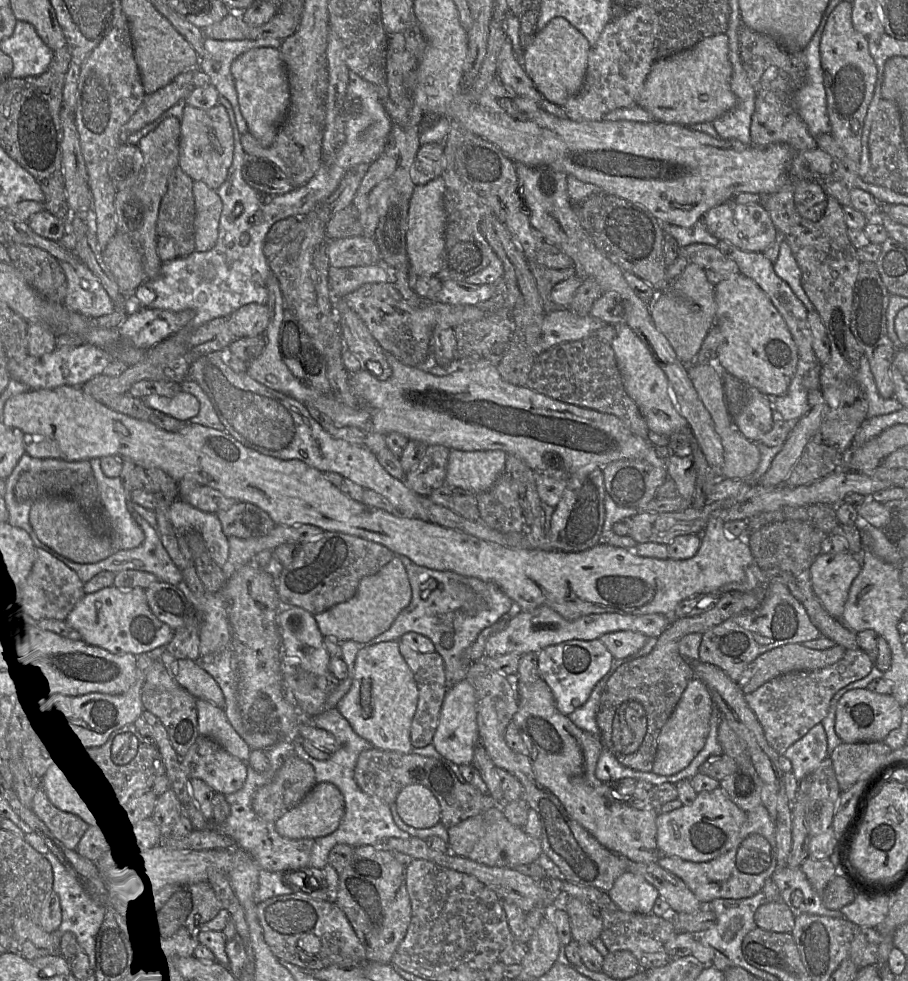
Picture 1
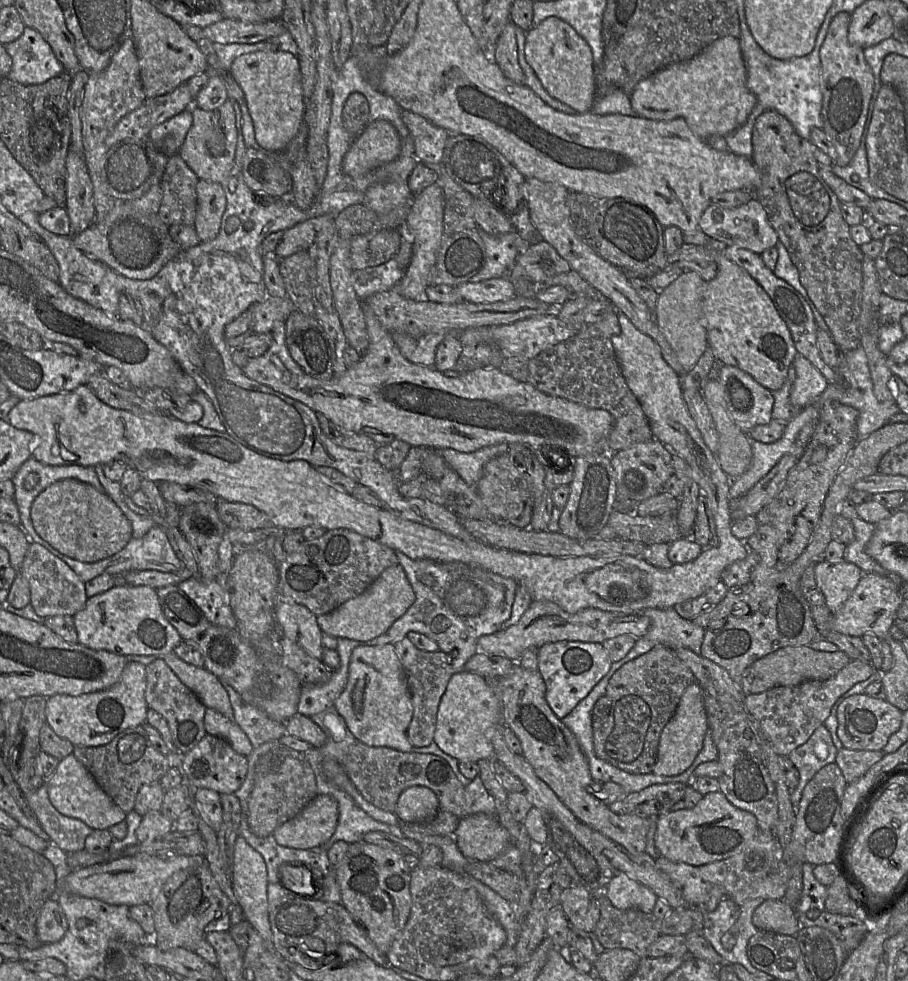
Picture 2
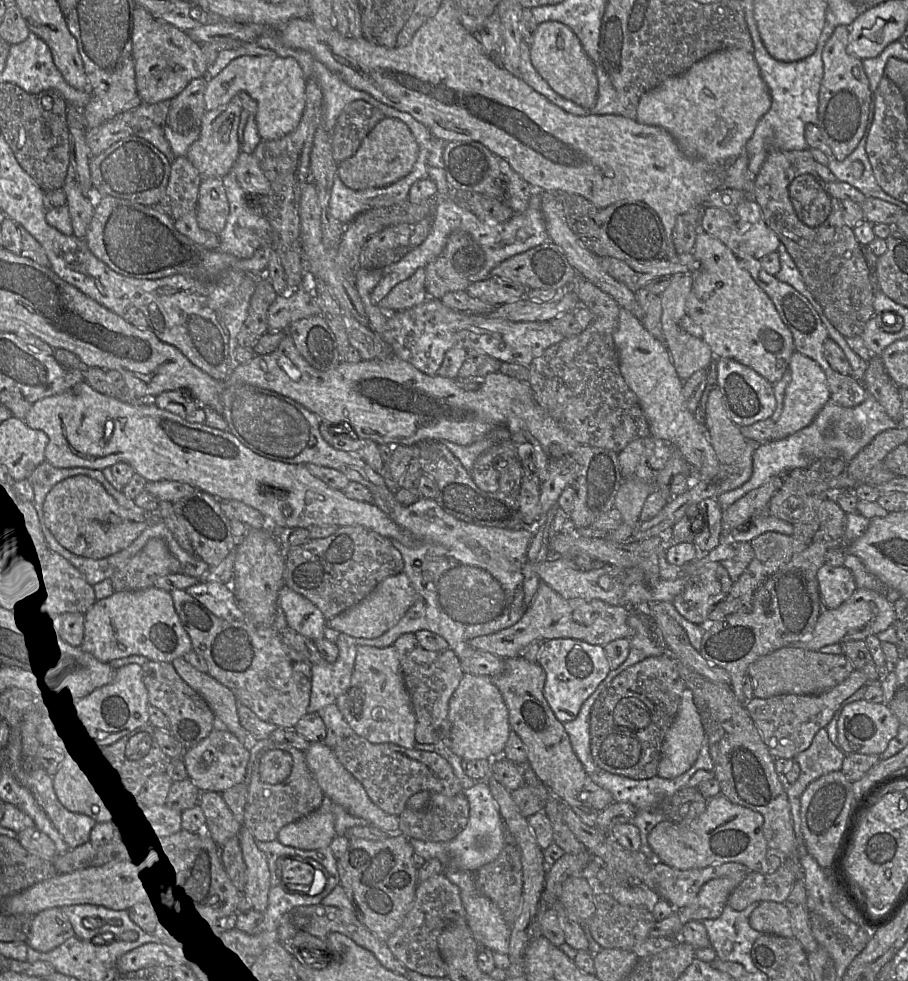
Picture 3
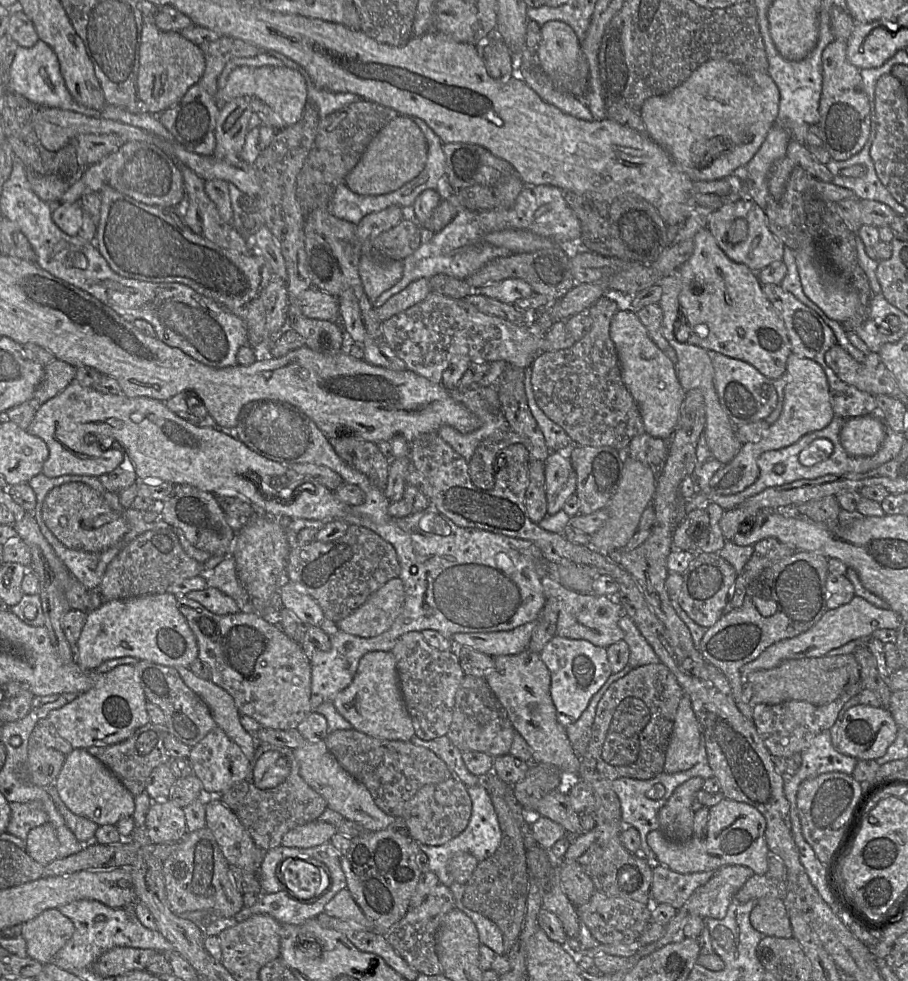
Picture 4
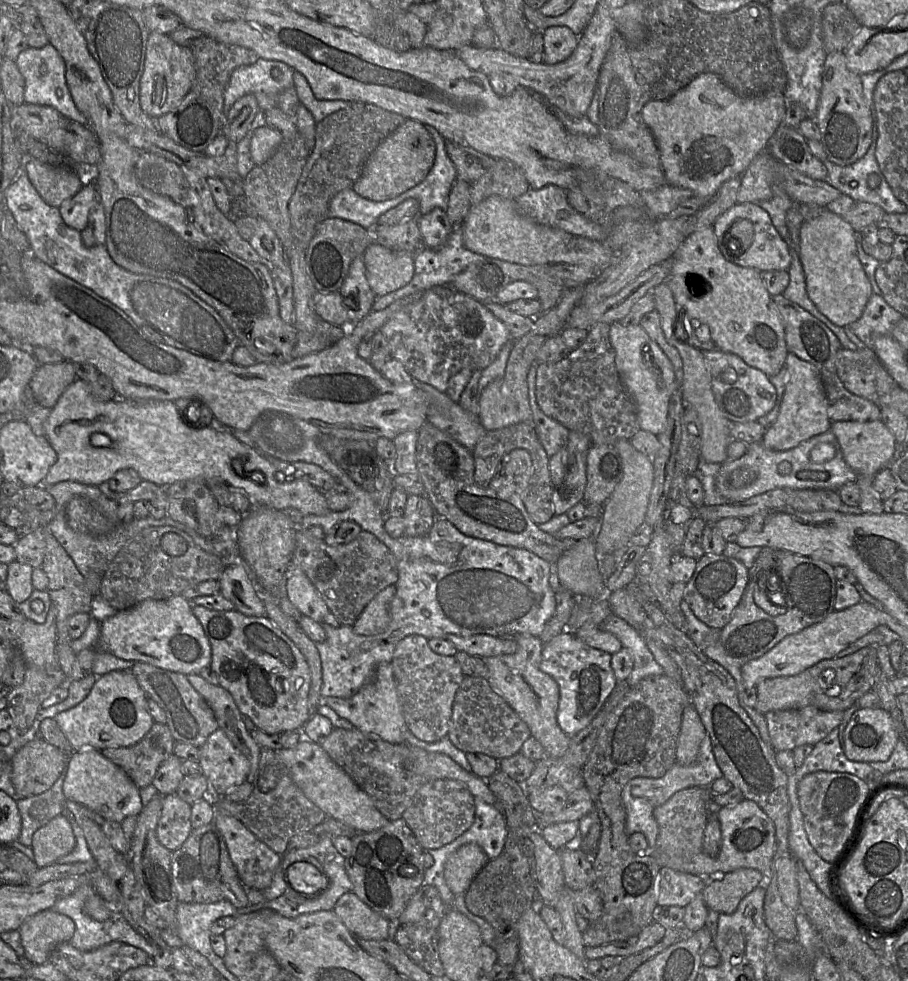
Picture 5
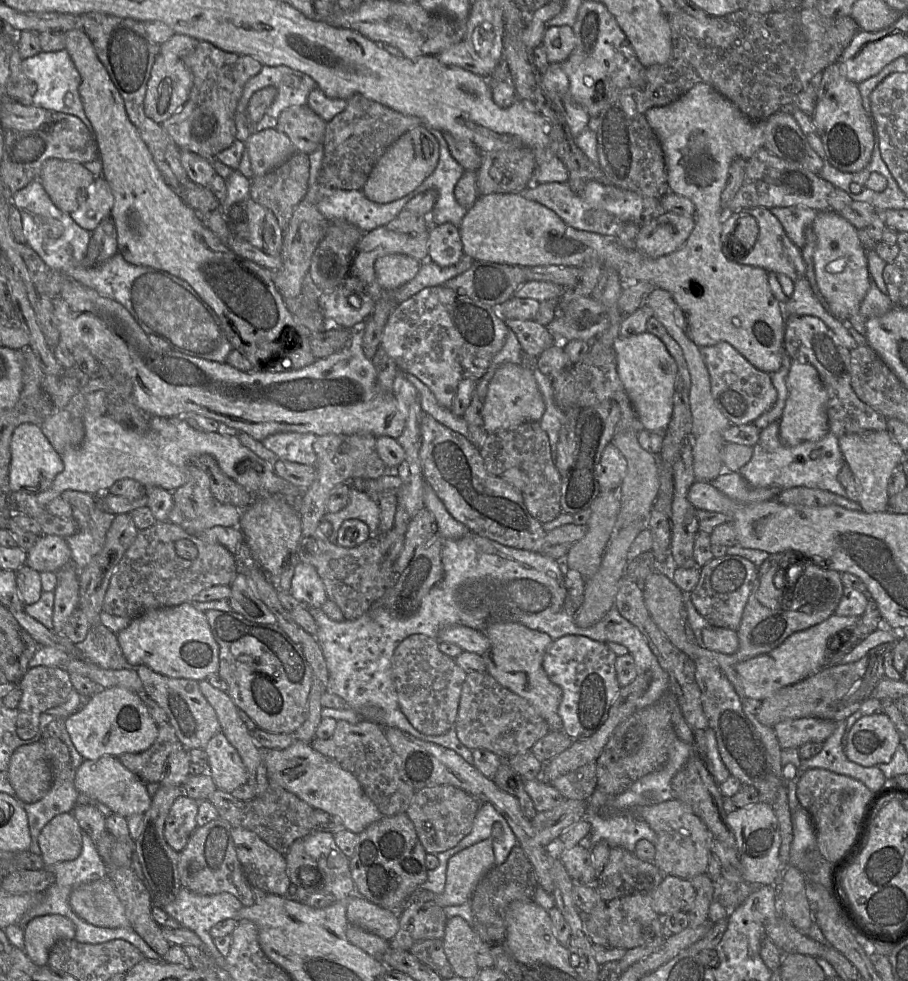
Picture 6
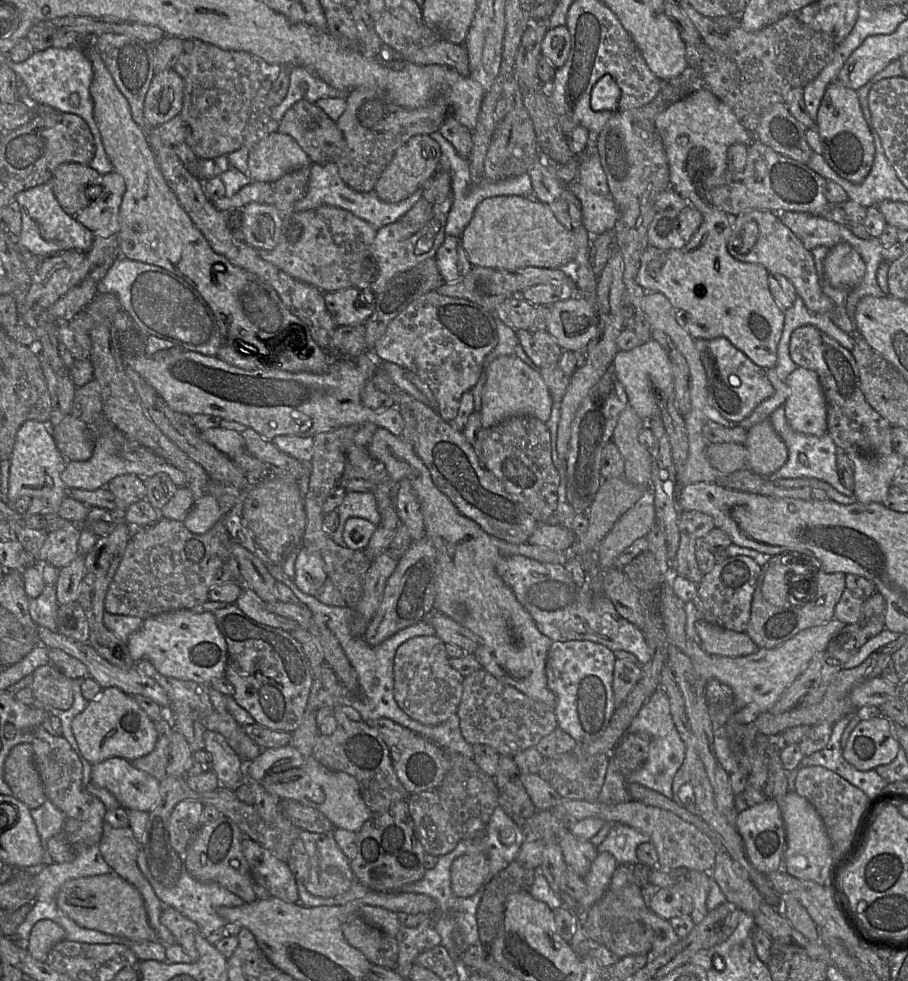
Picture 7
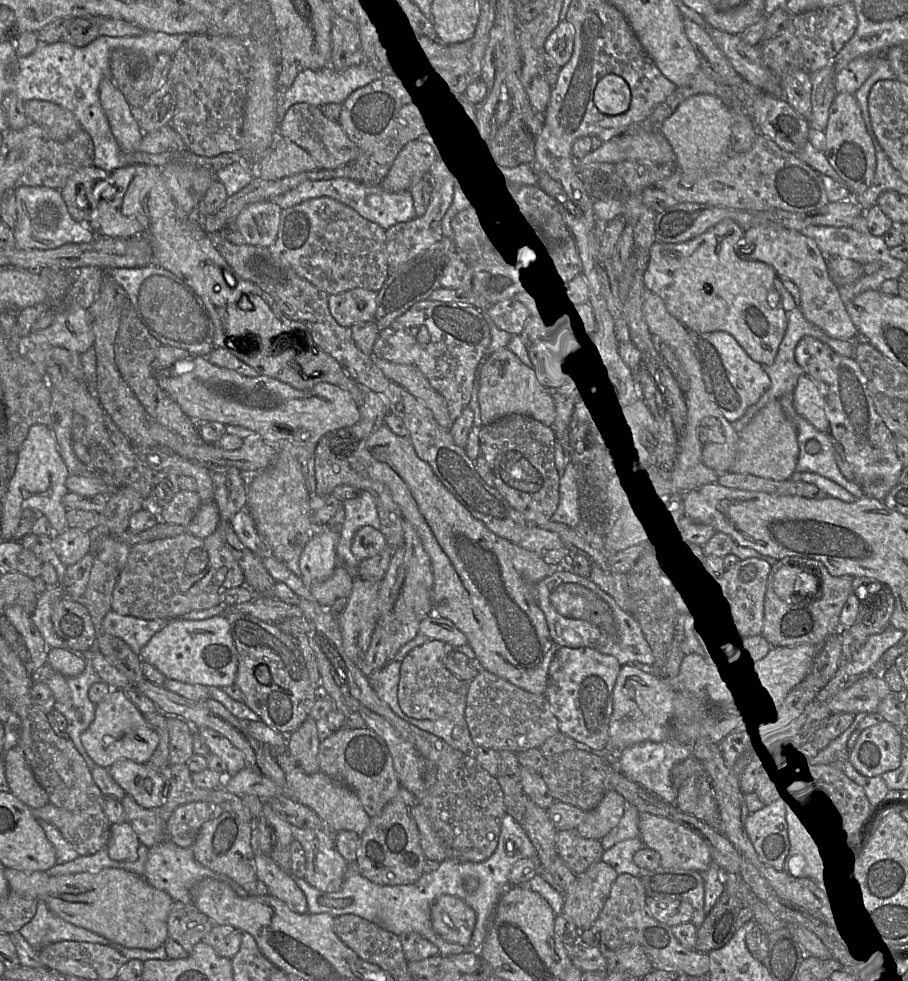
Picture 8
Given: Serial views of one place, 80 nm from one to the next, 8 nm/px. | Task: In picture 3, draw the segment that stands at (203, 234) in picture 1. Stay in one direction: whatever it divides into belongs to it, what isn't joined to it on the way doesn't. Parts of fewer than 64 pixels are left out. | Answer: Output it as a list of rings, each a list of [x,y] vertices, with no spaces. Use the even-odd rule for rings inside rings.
[[[204,177],[199,187],[197,222],[203,230],[220,234],[229,215],[229,202],[221,178]]]

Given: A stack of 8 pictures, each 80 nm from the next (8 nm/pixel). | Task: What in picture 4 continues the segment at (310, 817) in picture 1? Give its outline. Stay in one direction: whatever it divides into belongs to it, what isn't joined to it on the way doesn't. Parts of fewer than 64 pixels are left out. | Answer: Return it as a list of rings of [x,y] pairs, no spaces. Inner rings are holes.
[[[319,820],[295,827],[288,831],[281,840],[281,845],[295,848],[310,848],[330,842],[336,828]]]

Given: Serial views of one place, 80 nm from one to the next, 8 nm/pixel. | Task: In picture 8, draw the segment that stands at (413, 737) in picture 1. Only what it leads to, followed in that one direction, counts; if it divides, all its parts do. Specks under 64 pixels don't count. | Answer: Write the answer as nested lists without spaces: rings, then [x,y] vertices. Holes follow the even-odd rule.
[[[429,639],[424,644],[412,649],[402,660],[398,683],[398,703],[404,714],[419,720],[437,720],[445,716],[456,705],[461,695],[468,692],[469,682],[460,680],[444,665],[444,659],[449,656],[453,646],[440,640]]]

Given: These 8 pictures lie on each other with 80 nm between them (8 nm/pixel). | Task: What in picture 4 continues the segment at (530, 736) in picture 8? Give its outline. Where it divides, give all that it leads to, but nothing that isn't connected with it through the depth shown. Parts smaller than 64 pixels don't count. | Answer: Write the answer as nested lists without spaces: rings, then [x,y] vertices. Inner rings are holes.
[[[464,676],[456,693],[453,719],[446,736],[462,752],[483,752],[492,757],[509,754],[516,733],[505,708],[485,678]]]

